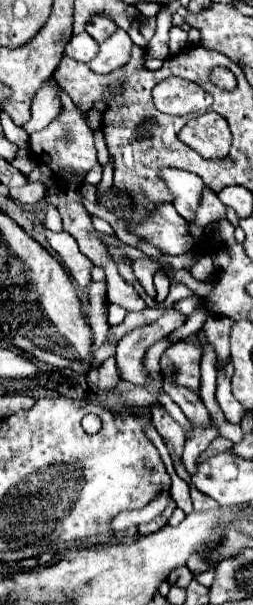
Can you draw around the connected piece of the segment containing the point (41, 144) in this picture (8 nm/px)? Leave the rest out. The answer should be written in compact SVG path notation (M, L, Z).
M62 93L62 99L64 111L44 131L36 131L30 135L30 149L42 163L46 163L58 177L62 177L66 185L70 185L74 177L84 177L96 165L96 147L92 139L92 129L84 123L72 99L66 93Z

